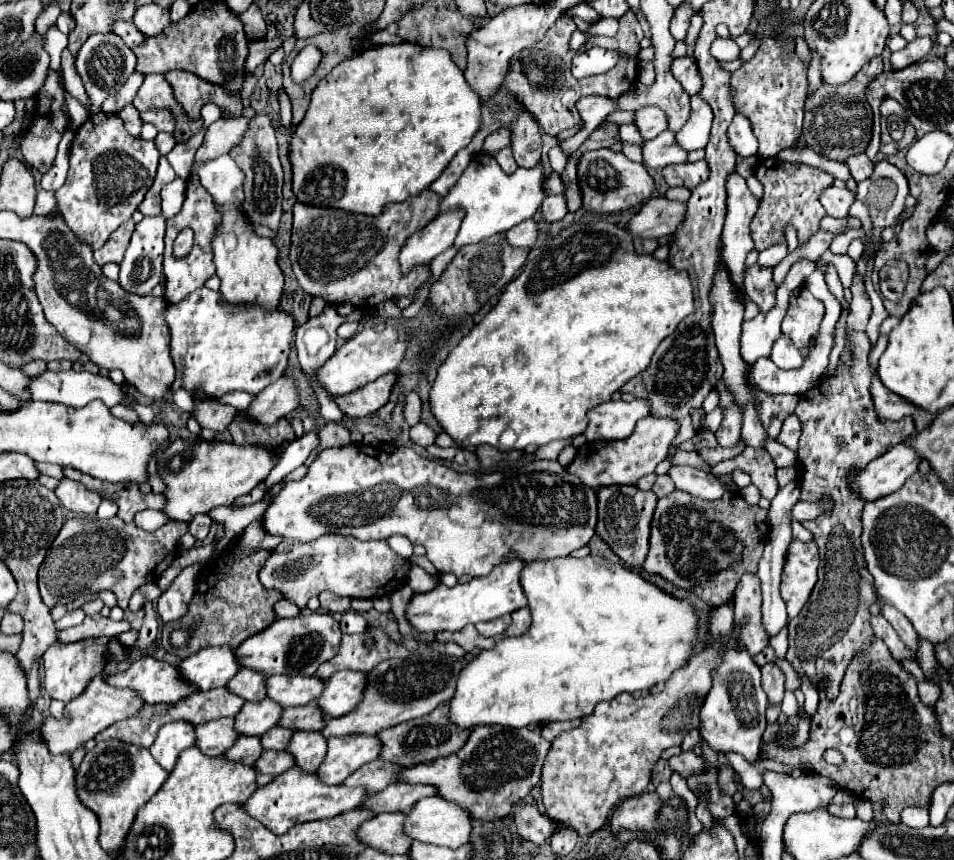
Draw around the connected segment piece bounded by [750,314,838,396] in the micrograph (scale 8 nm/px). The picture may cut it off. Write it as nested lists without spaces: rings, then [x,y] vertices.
[[[824,314],[824,320],[822,320],[822,326],[820,326],[820,332],[814,340],[814,344],[810,346],[810,352],[808,356],[804,358],[802,366],[798,370],[782,370],[778,366],[774,366],[774,362],[770,358],[758,358],[758,362],[754,362],[752,366],[752,372],[750,372],[750,382],[762,390],[762,392],[768,392],[768,394],[804,394],[808,388],[814,386],[814,382],[820,380],[820,376],[824,374],[824,370],[828,368],[828,358],[830,358],[830,350],[834,346],[834,326],[836,326],[836,320],[838,316],[832,316],[832,314]]]

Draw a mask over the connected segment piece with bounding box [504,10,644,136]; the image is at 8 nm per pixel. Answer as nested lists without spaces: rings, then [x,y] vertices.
[[[628,10],[624,16],[618,19],[619,30],[614,38],[606,38],[606,36],[590,36],[584,44],[584,48],[592,48],[592,46],[602,46],[608,50],[618,50],[620,54],[624,54],[626,58],[622,58],[612,70],[608,70],[606,74],[598,74],[598,76],[588,76],[582,80],[576,80],[570,72],[572,66],[572,50],[570,50],[570,34],[574,32],[574,22],[568,14],[562,14],[554,26],[550,26],[550,30],[546,32],[546,36],[542,38],[542,42],[536,42],[534,46],[514,54],[514,58],[510,60],[510,70],[506,74],[506,88],[516,96],[518,102],[522,102],[522,106],[534,114],[534,118],[538,120],[540,128],[550,134],[556,136],[558,132],[566,130],[566,128],[584,128],[584,122],[576,110],[576,100],[582,96],[606,96],[606,98],[620,98],[622,94],[626,94],[632,84],[636,82],[636,74],[638,74],[638,52],[640,52],[640,40],[644,38],[642,28],[634,16],[632,10]]]

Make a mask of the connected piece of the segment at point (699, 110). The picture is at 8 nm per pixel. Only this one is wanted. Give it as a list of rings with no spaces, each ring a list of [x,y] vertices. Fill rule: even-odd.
[[[694,94],[690,98],[692,104],[692,114],[690,120],[686,122],[686,126],[676,134],[676,142],[684,148],[684,150],[698,150],[704,148],[708,138],[710,138],[710,128],[712,128],[712,120],[714,114],[710,110],[710,104],[702,102],[700,94]]]

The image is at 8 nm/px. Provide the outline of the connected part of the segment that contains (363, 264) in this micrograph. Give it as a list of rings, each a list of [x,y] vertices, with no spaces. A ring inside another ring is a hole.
[[[424,190],[402,204],[386,206],[378,218],[296,202],[290,262],[298,284],[304,292],[322,296],[330,304],[352,302],[360,310],[374,308],[394,296],[414,294],[430,280],[430,266],[414,266],[410,272],[402,272],[398,254],[404,242],[438,214],[440,202],[442,198],[436,192]]]

